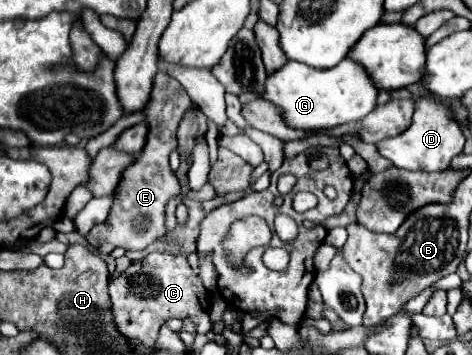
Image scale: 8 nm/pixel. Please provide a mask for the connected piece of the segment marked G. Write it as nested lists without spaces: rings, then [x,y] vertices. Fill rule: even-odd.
[[[346,58],[336,68],[320,70],[302,62],[288,62],[266,78],[264,98],[284,110],[284,120],[296,130],[330,130],[340,124],[362,120],[376,108],[378,88],[358,62]]]

